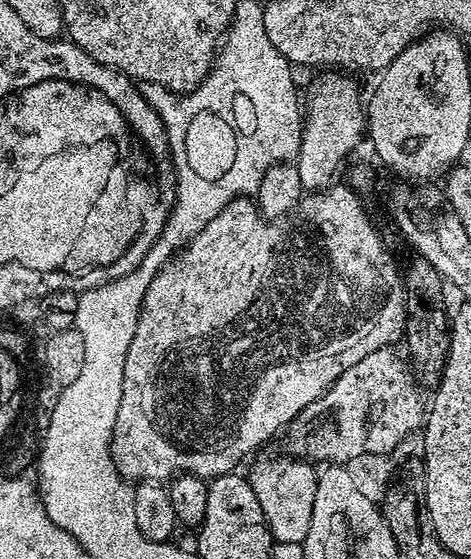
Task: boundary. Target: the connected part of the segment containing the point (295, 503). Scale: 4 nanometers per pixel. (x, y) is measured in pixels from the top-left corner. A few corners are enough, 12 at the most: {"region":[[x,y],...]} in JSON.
{"region":[[292,456],[247,477],[274,543],[304,543],[318,471]]}

